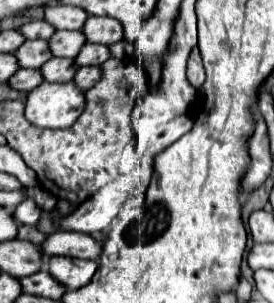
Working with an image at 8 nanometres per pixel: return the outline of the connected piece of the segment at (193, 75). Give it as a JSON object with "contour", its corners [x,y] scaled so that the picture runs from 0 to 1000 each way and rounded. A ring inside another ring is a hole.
{"contour":[[[704,158],[697,185],[690,185],[690,211],[682,211],[682,257],[697,271],[704,290],[734,290],[748,271],[748,231],[741,231],[741,205],[734,205],[734,178],[726,158]]]}

